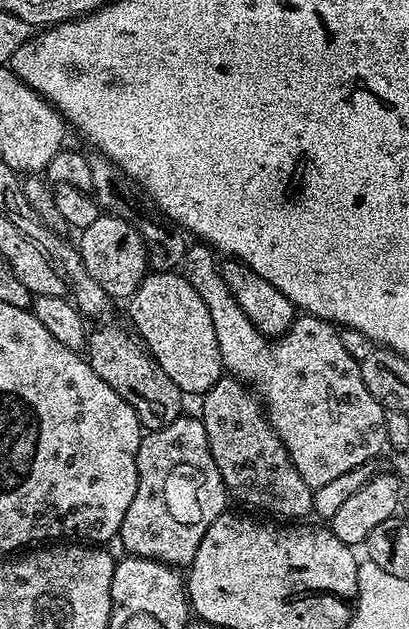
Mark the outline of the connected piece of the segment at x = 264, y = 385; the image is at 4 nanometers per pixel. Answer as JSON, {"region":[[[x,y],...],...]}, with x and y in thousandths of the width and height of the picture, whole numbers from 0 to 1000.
{"region":[[[487,383],[472,385],[467,391],[462,391],[460,396],[460,409],[457,409],[457,418],[455,418],[455,442],[465,447],[465,453],[474,453],[474,463],[484,466],[484,472],[494,472],[494,479],[504,485],[504,493],[513,498],[513,510],[518,515],[523,515],[523,531],[533,534],[533,555],[543,561],[543,574],[548,576],[548,588],[555,591],[555,595],[562,598],[579,596],[584,607],[589,610],[604,612],[623,626],[631,630],[650,658],[655,663],[658,672],[665,674],[665,679],[675,687],[680,688],[680,695],[685,700],[694,703],[699,707],[699,714],[709,720],[709,727],[719,733],[719,739],[729,746],[729,752],[738,752],[738,758],[748,765],[748,771],[758,771],[765,777],[775,774],[785,774],[787,771],[807,771],[807,765],[817,765],[817,758],[836,758],[836,752],[856,752],[856,746],[875,746],[878,742],[888,742],[892,739],[907,738],[912,733],[910,728],[917,727],[919,722],[927,720],[929,715],[941,715],[949,696],[944,695],[944,663],[939,661],[944,649],[932,644],[927,634],[917,634],[910,626],[905,625],[905,618],[895,618],[895,606],[885,606],[885,593],[880,591],[880,580],[873,577],[870,571],[866,568],[856,568],[856,561],[846,561],[846,553],[836,548],[836,536],[831,534],[831,526],[824,525],[814,515],[807,515],[795,510],[795,507],[780,507],[773,501],[756,501],[751,498],[736,499],[716,514],[709,515],[702,526],[694,528],[692,533],[680,533],[672,536],[658,536],[653,533],[643,533],[638,529],[636,523],[631,520],[623,520],[623,517],[611,510],[611,504],[601,504],[601,498],[592,491],[592,485],[582,485],[582,479],[570,472],[570,469],[562,466],[562,453],[553,453],[553,447],[543,440],[543,434],[538,432],[538,418],[533,417],[533,405],[521,394],[511,393],[509,388],[494,386]]]}

